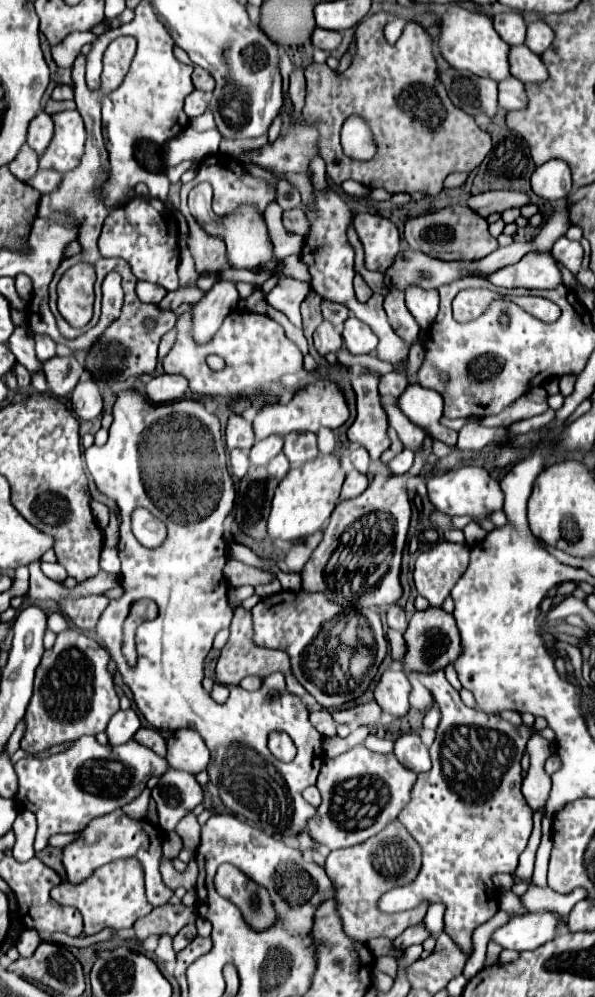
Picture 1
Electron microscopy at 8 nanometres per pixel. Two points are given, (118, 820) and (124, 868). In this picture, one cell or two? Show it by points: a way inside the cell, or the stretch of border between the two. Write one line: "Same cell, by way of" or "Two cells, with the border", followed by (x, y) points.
Two cells, with the border (72, 883), (84, 883), (99, 867), (112, 863), (114, 860), (135, 858), (142, 865), (146, 896), (150, 906), (154, 908)

